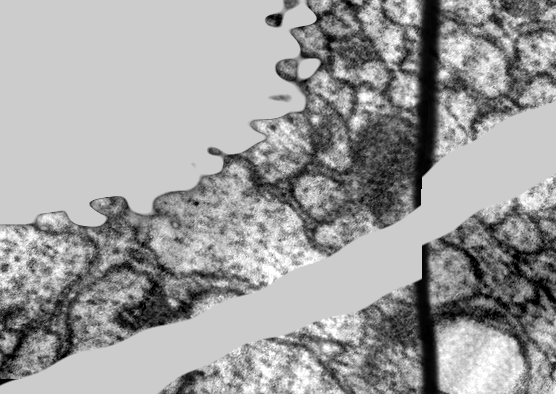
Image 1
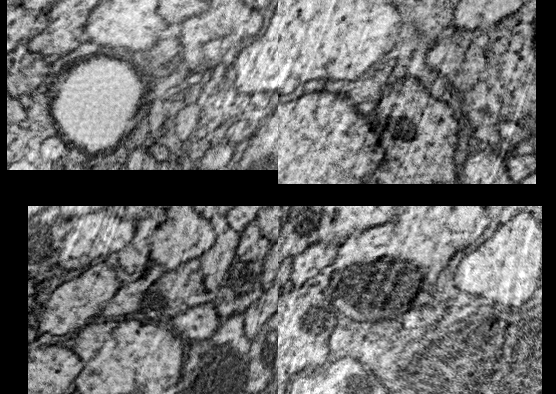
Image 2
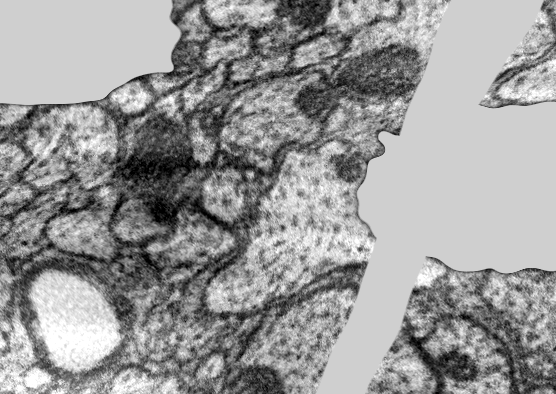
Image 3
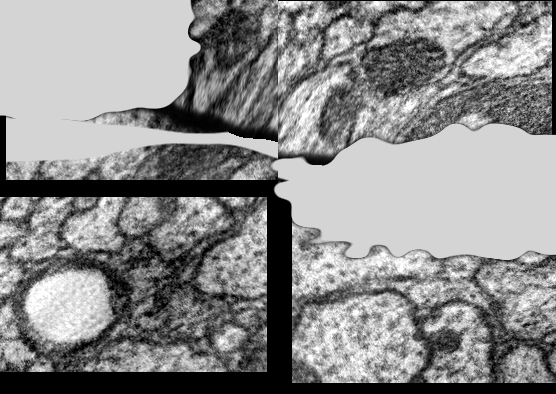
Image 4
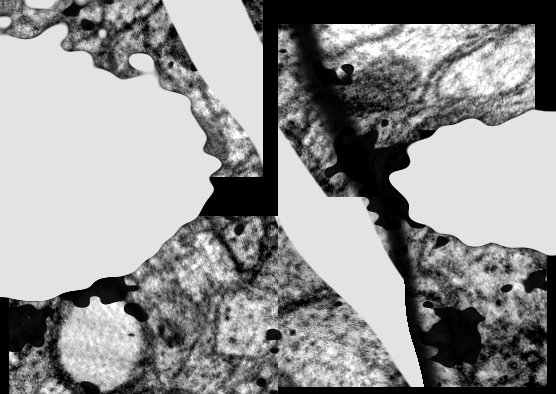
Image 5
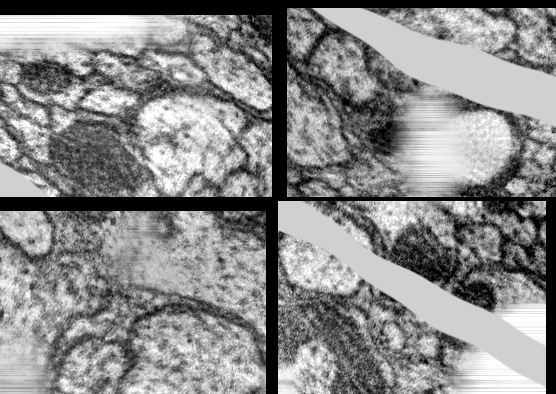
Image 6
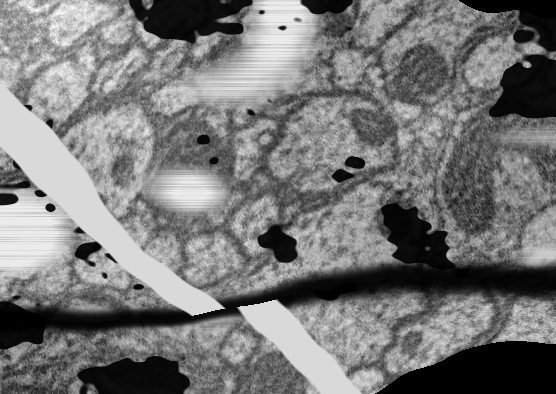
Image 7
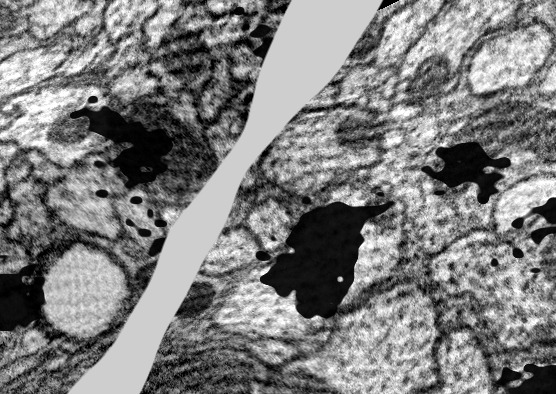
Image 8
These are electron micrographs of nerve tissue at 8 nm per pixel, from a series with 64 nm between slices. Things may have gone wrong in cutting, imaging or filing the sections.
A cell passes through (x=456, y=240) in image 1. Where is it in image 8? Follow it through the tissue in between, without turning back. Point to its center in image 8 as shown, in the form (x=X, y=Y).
(x=44, y=171)

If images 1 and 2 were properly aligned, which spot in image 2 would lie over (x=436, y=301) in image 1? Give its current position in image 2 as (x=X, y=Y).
(x=133, y=47)

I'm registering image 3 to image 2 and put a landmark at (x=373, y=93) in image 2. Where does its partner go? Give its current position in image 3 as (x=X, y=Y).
(x=422, y=321)

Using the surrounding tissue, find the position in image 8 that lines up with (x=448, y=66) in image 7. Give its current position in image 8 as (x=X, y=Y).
(x=456, y=72)

